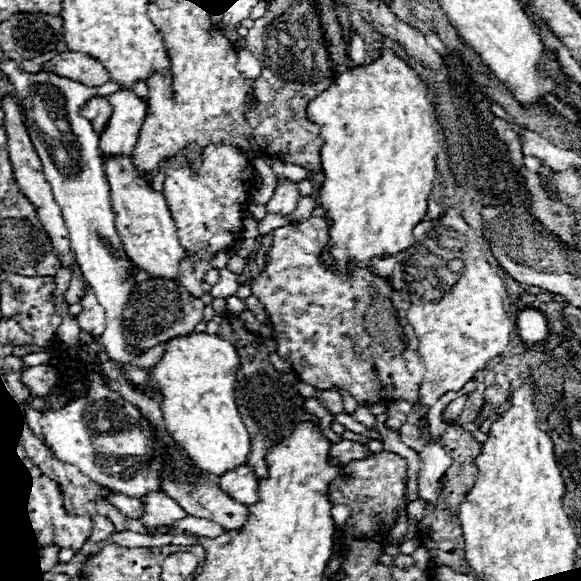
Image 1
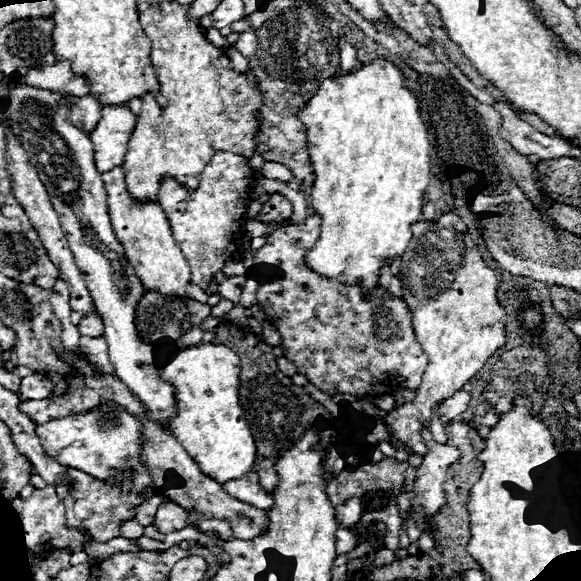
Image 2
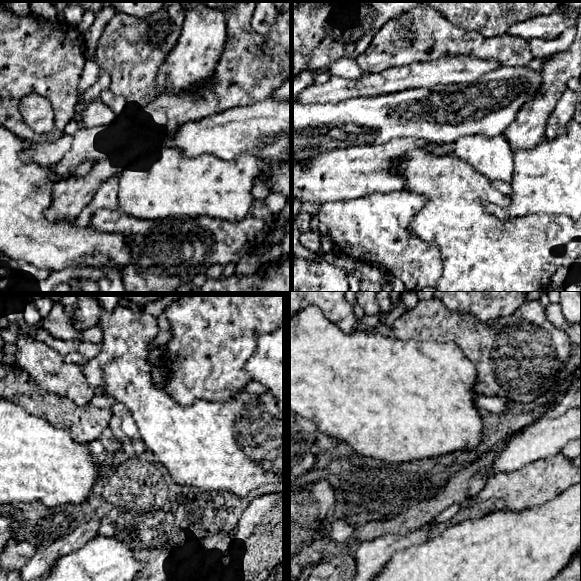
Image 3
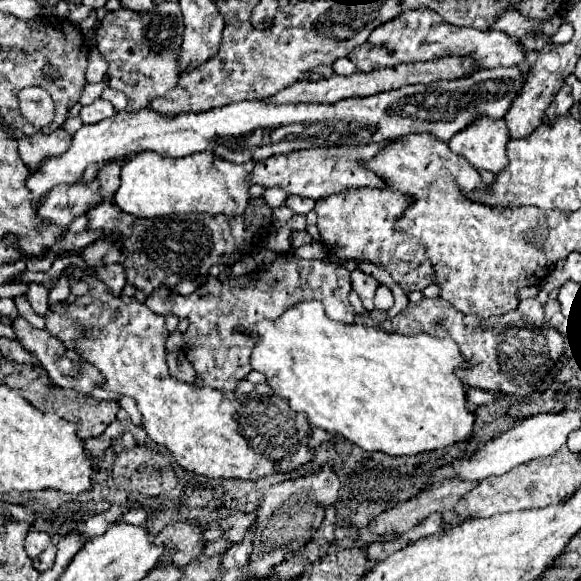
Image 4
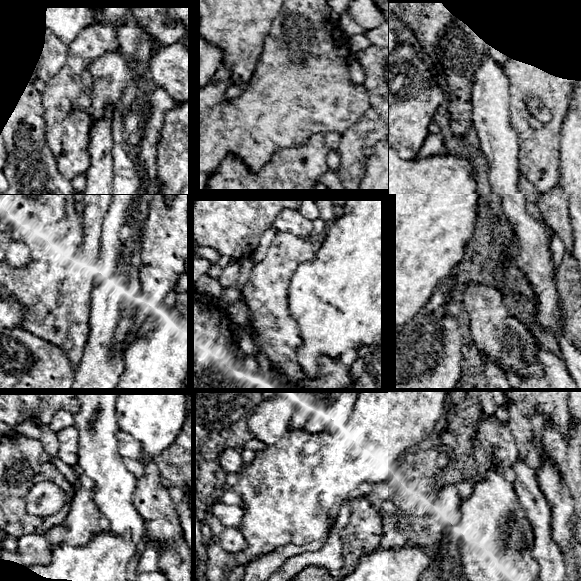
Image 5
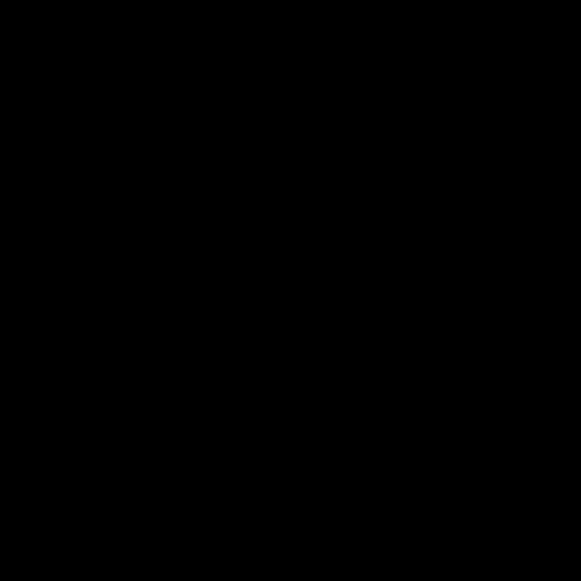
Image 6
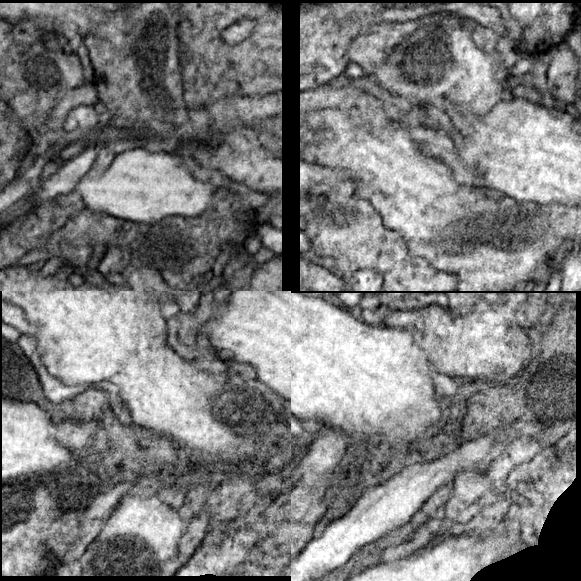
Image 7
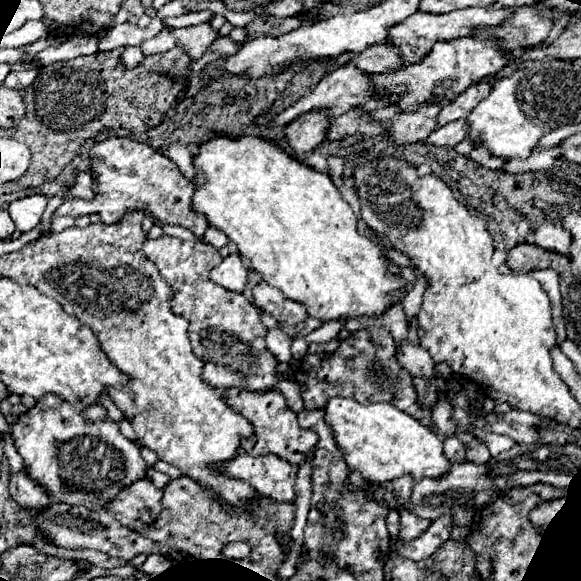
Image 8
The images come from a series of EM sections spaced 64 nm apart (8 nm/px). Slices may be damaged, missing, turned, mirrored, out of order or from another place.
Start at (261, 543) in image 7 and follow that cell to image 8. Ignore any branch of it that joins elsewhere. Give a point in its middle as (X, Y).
(382, 56)

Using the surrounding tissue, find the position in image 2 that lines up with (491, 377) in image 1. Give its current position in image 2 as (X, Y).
(494, 370)

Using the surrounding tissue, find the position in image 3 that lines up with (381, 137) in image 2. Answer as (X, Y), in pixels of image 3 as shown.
(414, 419)

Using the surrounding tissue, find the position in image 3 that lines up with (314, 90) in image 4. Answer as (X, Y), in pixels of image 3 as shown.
(317, 92)

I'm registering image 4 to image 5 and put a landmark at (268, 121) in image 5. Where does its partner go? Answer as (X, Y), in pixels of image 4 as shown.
(439, 225)

